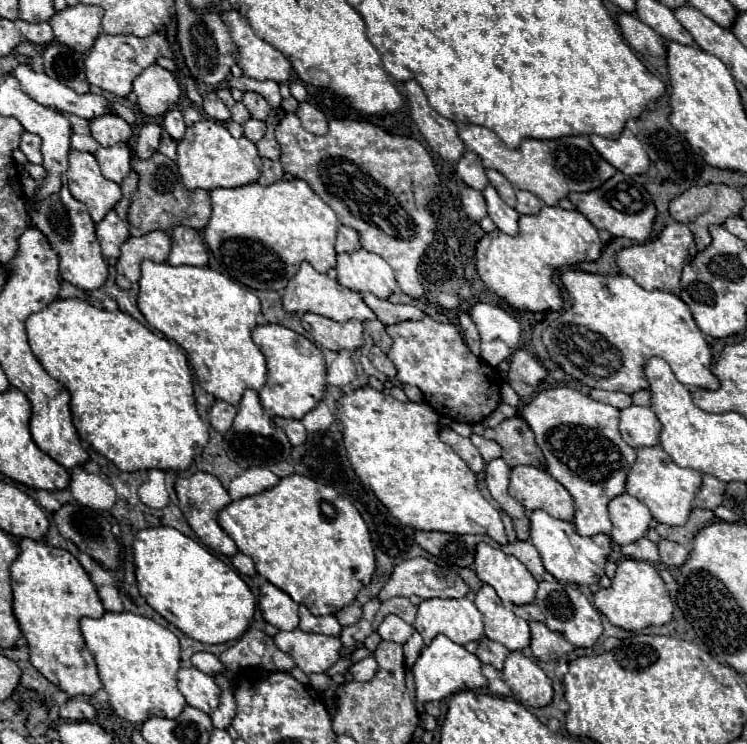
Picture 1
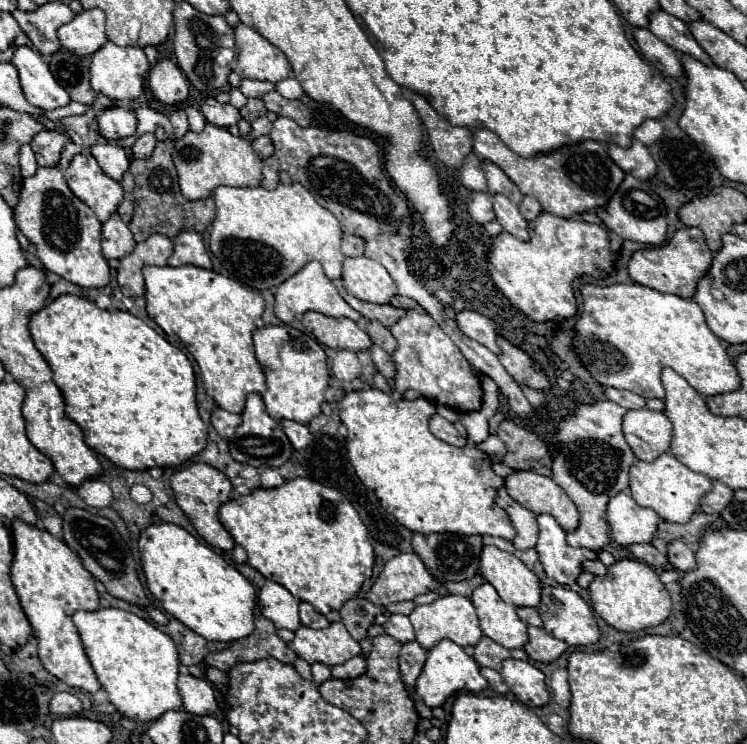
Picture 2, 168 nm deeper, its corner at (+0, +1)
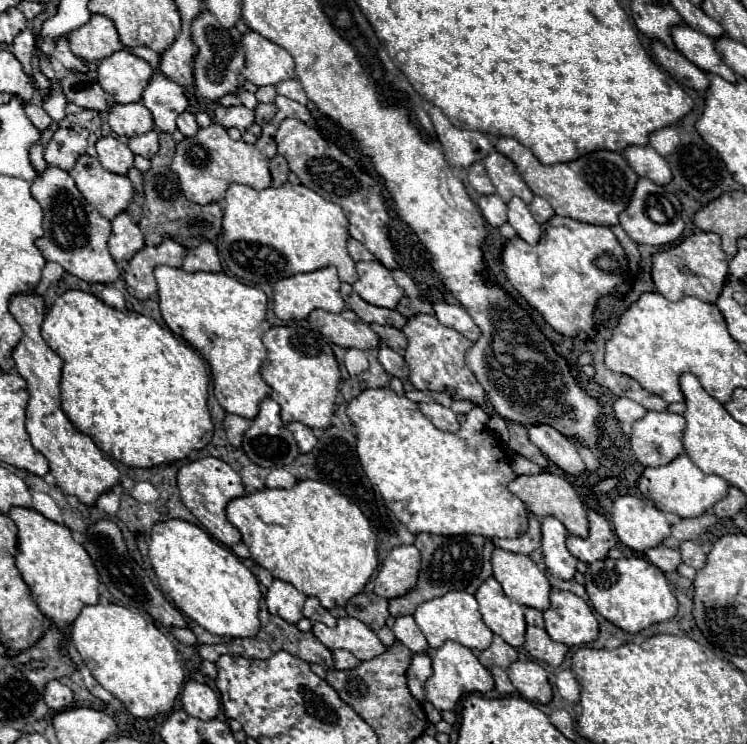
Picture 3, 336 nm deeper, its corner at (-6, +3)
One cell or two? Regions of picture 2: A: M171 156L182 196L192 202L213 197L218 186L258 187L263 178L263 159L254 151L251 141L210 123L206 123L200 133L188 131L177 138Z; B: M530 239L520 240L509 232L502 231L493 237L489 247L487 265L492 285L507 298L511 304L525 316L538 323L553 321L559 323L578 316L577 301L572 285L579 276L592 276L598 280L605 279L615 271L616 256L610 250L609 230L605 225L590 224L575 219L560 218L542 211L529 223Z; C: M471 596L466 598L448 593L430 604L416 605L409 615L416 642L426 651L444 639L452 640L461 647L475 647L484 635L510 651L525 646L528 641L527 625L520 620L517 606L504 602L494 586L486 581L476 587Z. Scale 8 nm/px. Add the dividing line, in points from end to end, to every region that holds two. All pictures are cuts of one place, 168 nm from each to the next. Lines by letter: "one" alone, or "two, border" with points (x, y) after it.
A: one
B: one
C: two, border (471, 598), (471, 603), (483, 634)

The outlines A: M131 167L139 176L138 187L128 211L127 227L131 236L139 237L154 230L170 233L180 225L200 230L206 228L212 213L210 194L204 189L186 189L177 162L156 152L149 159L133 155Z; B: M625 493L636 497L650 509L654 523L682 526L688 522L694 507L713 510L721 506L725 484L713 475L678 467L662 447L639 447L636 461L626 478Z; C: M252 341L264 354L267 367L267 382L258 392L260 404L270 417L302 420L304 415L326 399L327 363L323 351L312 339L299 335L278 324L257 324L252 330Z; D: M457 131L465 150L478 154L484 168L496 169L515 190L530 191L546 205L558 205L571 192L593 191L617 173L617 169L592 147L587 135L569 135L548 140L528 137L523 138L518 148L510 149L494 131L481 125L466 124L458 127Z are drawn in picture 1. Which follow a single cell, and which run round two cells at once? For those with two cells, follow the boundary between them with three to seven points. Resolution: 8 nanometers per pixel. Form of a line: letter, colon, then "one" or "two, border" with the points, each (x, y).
A: one
B: two, border (702, 474), (701, 484), (692, 501), (694, 506)
C: one
D: one

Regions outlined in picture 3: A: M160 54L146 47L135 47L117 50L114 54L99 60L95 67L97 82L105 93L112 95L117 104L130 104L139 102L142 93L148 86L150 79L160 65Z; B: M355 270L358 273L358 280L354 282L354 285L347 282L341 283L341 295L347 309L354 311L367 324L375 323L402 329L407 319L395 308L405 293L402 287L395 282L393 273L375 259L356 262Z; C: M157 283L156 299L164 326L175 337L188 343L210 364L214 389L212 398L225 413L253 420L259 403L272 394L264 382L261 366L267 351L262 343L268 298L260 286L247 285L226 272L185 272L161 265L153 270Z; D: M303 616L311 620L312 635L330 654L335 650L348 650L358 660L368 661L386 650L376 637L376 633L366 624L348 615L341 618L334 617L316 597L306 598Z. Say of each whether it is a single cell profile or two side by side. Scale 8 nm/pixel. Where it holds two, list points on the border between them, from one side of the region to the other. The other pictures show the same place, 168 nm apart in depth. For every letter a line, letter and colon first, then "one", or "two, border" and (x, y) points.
A: two, border (126, 49), (144, 59), (155, 70)
B: two, border (353, 285), (352, 288), (365, 301), (394, 309)
C: one
D: two, border (337, 618), (336, 624), (333, 627), (329, 627), (321, 621), (313, 623)

